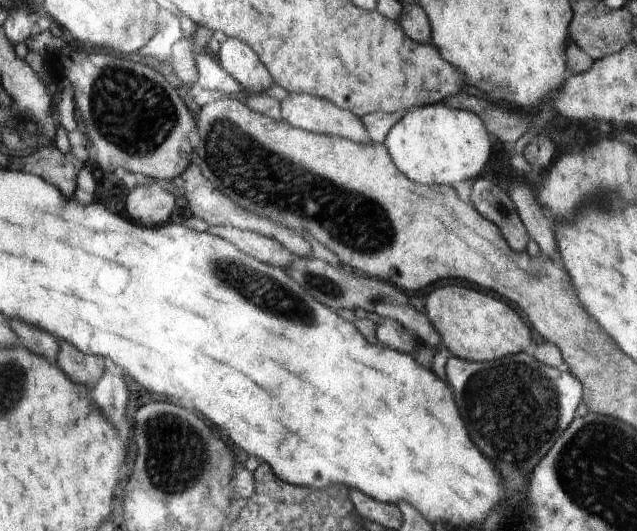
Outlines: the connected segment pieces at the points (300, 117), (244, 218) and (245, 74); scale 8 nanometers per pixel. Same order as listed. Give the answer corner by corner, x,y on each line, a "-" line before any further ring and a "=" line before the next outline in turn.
291,93
288,98
280,101
280,103
282,120
284,118
284,120
292,126
319,135
348,139
361,145
372,143
361,121
361,117
356,116
348,109
336,106
332,101
304,93
=
193,163
190,164
181,174
179,183
184,187
185,196
189,202
189,208
193,216
201,218
209,225
224,225
225,227
236,227
240,230
249,230
277,240
284,248
294,253
296,257
312,257
310,243
302,237
300,232
293,231
282,223
273,221
272,219
260,216
256,213
251,213
249,210
234,204
230,198
224,196
210,184
210,181
202,174
198,165
=
229,37
216,57
221,67
234,77
250,96
261,95
276,85
260,57
246,44

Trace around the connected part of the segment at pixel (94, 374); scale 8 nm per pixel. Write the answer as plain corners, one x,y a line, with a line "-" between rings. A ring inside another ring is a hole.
58,340
59,351
55,361
72,382
94,386
104,374
104,357
102,355
87,355
80,352
74,345
65,340

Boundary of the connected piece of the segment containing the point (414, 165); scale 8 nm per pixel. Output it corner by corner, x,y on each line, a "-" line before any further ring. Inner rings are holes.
442,103
433,104
433,105
424,105
422,108
418,108
418,110
410,110
407,112
389,131
385,141
383,142
386,145
387,151
389,152
390,158
392,162
397,166
397,169
405,174
410,180
414,180
414,182
418,182
418,184
454,184
454,182
462,182
462,180
476,180
476,178
480,177
484,168
486,168
486,164
488,164
488,160
491,154
491,146
495,143
490,141
491,134
489,130
486,128
486,125
482,122
482,119
473,112
468,112
465,110
458,110
449,107
448,105
444,105

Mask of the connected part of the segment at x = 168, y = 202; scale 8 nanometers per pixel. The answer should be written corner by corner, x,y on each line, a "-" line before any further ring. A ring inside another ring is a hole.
156,183
135,186
128,194
125,209
144,227
164,224
174,210
175,198

